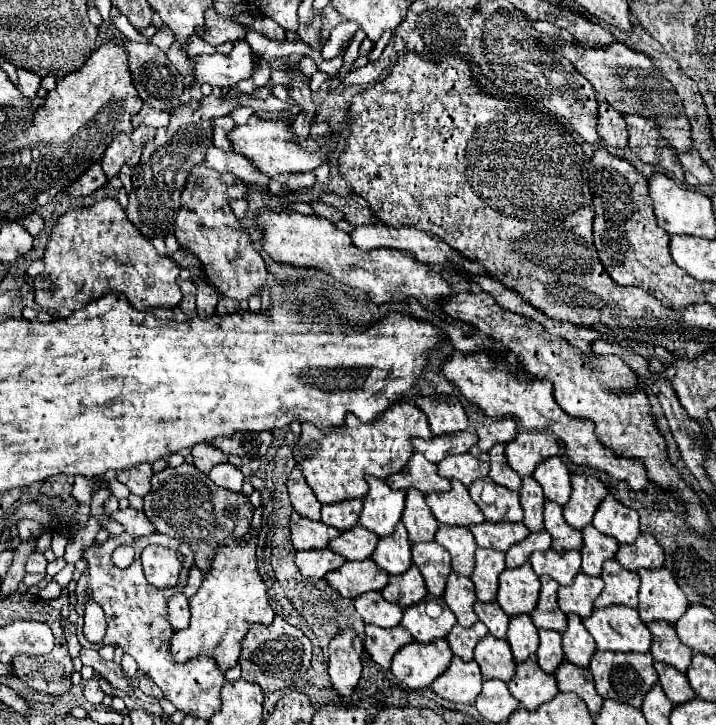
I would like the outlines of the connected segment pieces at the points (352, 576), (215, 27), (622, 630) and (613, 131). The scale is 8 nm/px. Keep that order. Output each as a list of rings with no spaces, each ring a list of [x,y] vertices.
[[[372,559],[346,561],[342,567],[328,571],[324,581],[348,599],[356,599],[368,591],[382,591],[388,583],[388,573],[382,571]]]
[[[206,9],[206,27],[202,27],[202,39],[214,47],[226,41],[236,41],[246,37],[246,29],[234,23],[230,17],[216,13],[214,9]]]
[[[626,605],[594,609],[588,619],[582,619],[582,623],[594,637],[598,651],[646,653],[652,645],[652,635],[640,621],[638,609]]]
[[[608,103],[598,105],[598,127],[596,129],[598,129],[598,135],[602,137],[604,145],[616,147],[616,149],[628,147],[626,123],[622,121],[622,115]]]

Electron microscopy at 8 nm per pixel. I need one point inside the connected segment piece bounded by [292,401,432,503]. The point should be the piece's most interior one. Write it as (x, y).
(335, 461)

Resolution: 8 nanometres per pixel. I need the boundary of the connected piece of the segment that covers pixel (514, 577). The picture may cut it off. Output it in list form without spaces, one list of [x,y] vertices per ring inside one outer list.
[[[524,563],[518,569],[504,569],[500,573],[496,601],[506,615],[514,617],[520,613],[530,613],[536,607],[538,593],[540,579],[530,563]]]

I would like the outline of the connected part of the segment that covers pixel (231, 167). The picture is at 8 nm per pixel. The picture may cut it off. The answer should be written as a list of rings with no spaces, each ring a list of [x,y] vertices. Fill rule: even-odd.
[[[208,147],[206,155],[204,155],[204,165],[210,169],[216,169],[218,173],[230,173],[238,179],[250,181],[250,183],[258,183],[262,187],[268,187],[270,177],[262,175],[252,163],[250,159],[246,159],[240,153],[234,151],[222,151],[216,147]]]

